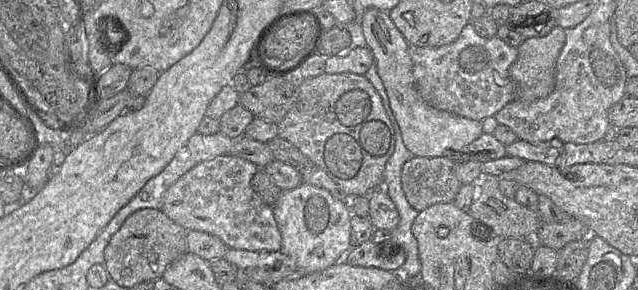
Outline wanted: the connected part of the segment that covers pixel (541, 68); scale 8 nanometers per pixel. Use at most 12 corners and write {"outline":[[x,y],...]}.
{"outline":[[565,30],[517,47],[509,68],[516,99],[533,102],[555,86]]}

